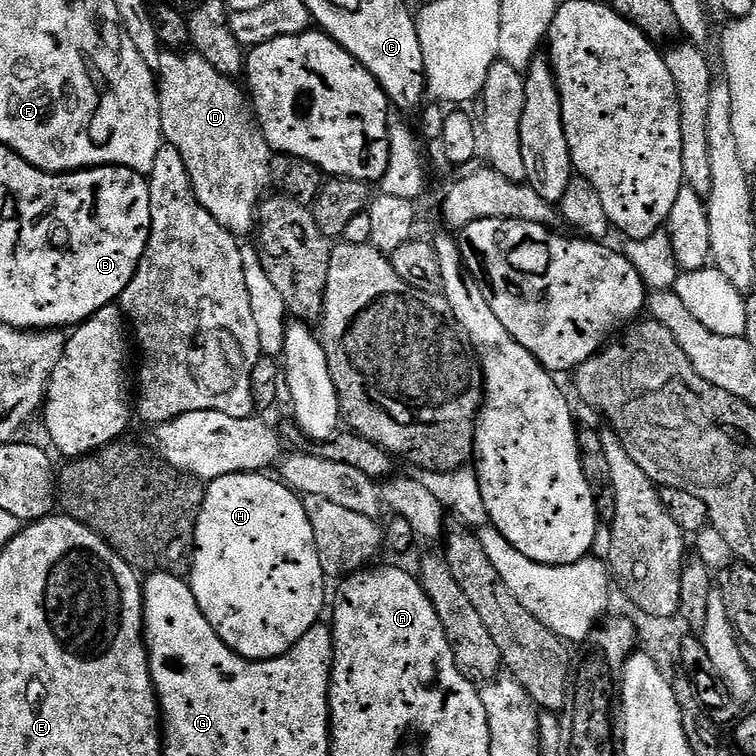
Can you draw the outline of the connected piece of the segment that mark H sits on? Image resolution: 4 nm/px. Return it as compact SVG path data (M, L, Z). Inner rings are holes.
M235 472L232 476L223 476L211 481L204 493L204 507L200 510L200 517L196 523L196 542L194 545L194 561L196 568L204 572L200 576L200 585L195 585L194 591L209 609L216 608L218 615L224 619L223 627L233 632L240 639L238 650L241 655L257 660L273 660L275 656L283 656L290 651L302 637L316 624L321 623L324 607L328 604L328 572L324 569L324 560L320 557L320 544L316 541L316 528L314 516L308 513L308 508L303 504L299 491L293 490L283 479L275 475L259 472Z

